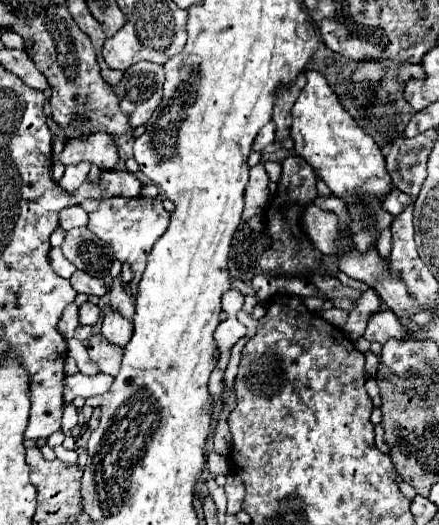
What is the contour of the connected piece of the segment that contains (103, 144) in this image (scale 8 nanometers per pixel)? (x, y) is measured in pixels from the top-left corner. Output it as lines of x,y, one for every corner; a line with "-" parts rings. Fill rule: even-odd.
93,133
83,139
69,139
57,159
63,165
89,161
99,169
113,169
119,161
119,153
111,133

